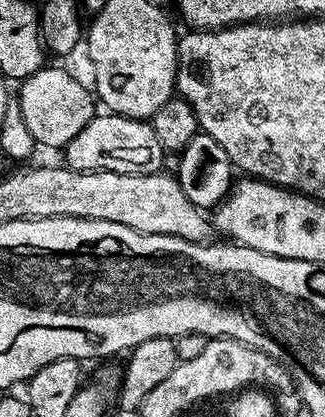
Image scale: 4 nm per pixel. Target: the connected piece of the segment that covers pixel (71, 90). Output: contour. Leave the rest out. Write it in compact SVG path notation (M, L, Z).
M46 66L20 81L21 100L19 107L23 122L38 145L46 144L49 148L64 149L66 144L79 134L91 122L95 115L95 96L73 76L68 76L61 68Z

